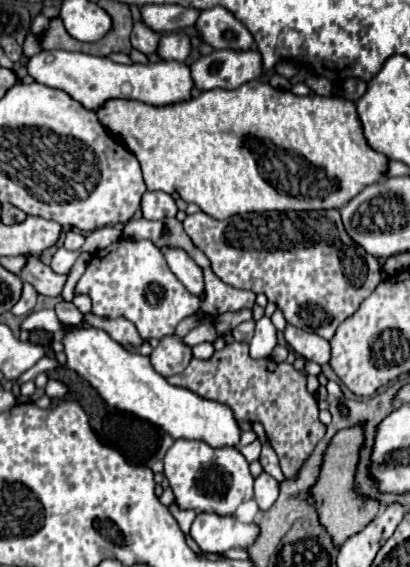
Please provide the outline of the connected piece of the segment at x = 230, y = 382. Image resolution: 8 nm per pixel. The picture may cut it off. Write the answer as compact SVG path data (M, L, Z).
M232 342L208 360L192 358L188 368L168 378L168 382L230 406L240 422L262 422L268 442L280 458L284 476L294 480L326 432L318 418L318 400L308 392L306 378L304 370L300 372L288 362L274 362L272 358L252 360L248 344Z

